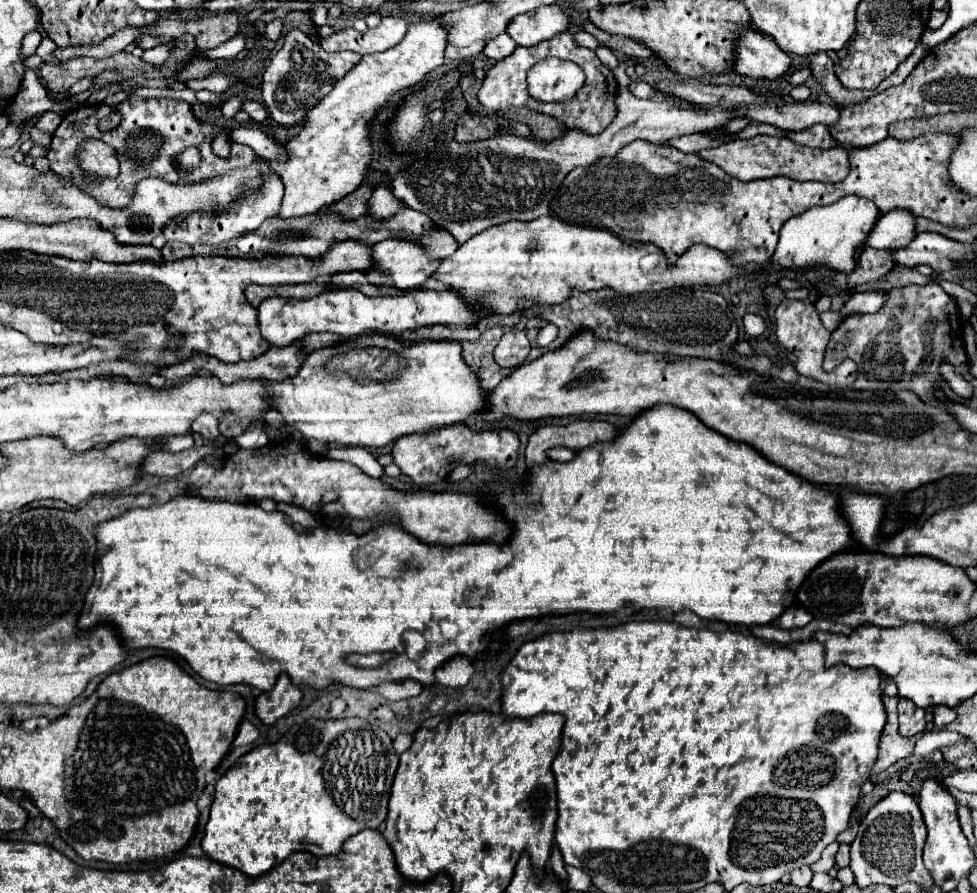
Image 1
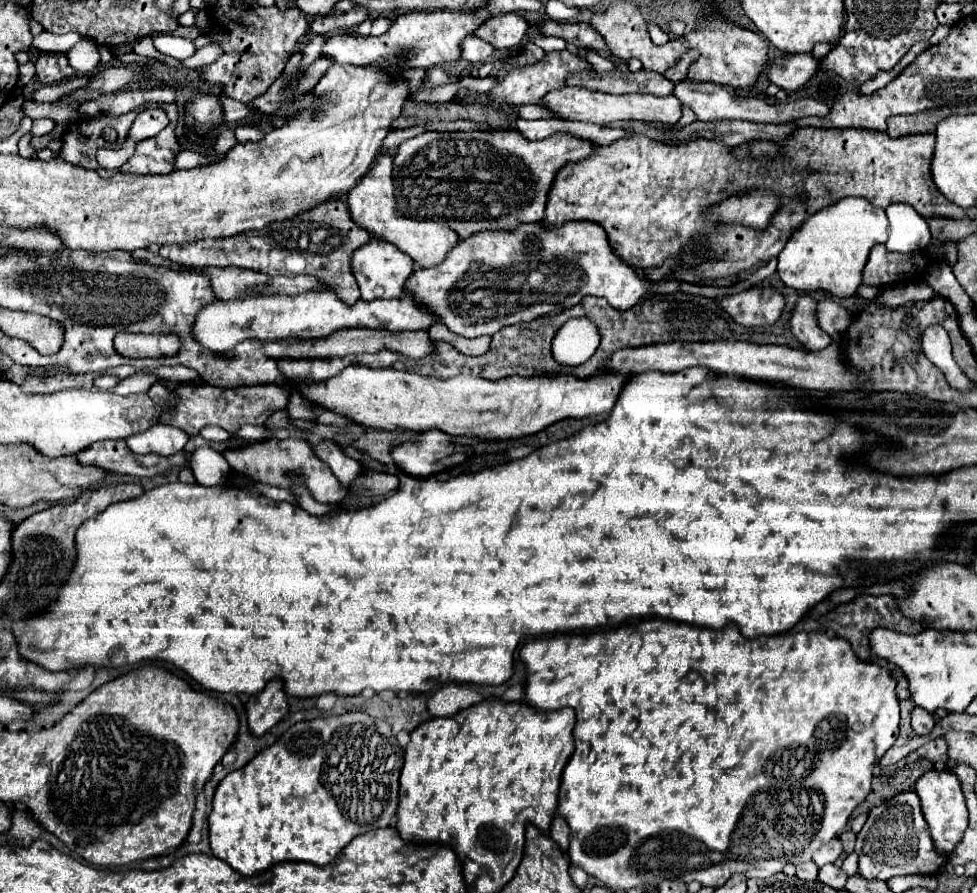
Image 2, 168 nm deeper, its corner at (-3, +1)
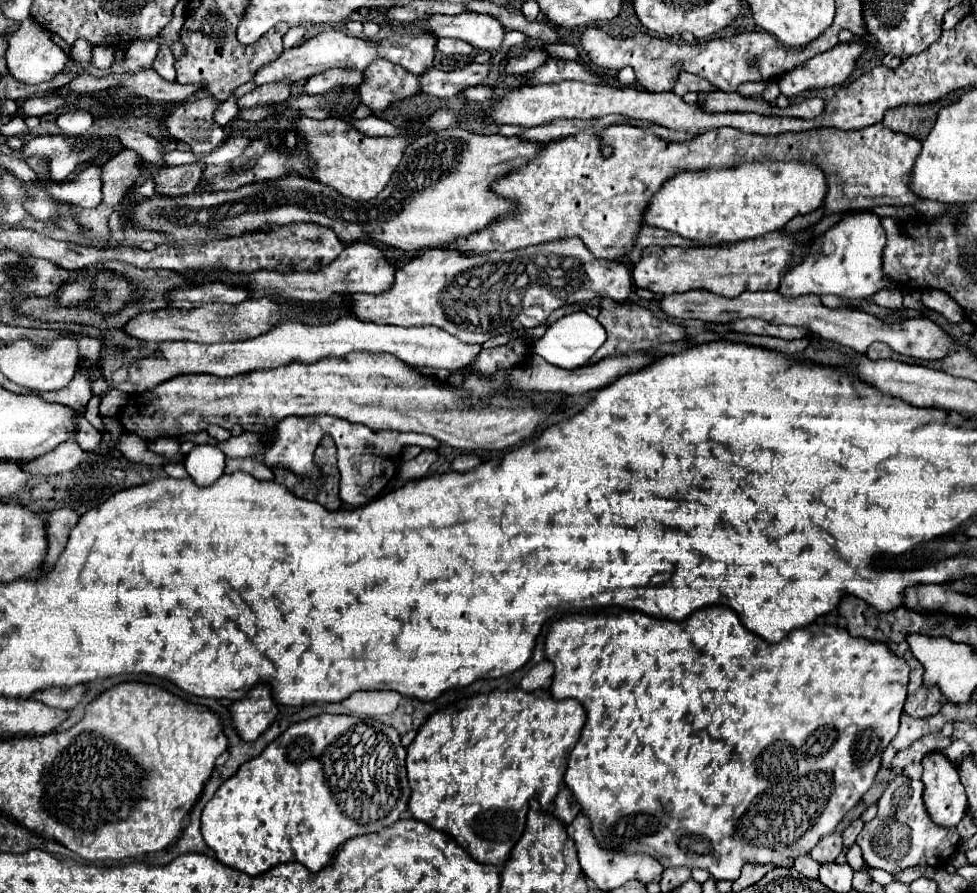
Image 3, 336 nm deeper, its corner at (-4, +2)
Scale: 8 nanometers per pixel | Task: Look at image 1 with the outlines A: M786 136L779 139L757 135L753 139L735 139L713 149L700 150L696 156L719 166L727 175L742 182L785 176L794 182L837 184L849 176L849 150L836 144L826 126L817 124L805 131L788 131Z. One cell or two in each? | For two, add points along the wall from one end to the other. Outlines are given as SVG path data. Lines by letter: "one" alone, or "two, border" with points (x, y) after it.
A: two, border (786, 137), (806, 146), (823, 149), (836, 145)

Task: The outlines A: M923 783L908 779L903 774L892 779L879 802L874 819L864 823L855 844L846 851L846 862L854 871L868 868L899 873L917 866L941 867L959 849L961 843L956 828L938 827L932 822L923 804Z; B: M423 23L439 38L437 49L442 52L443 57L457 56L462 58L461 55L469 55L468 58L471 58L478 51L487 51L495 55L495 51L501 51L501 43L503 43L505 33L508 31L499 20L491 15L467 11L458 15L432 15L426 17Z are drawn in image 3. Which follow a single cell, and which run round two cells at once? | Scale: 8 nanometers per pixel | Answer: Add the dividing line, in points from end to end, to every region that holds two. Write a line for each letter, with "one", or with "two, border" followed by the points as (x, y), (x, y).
A: two, border (856, 842), (861, 850), (866, 867)
B: two, border (439, 38), (443, 36), (460, 38), (468, 42), (477, 51)

